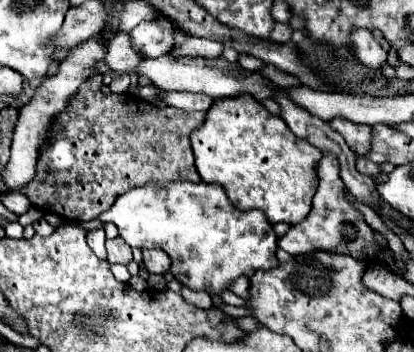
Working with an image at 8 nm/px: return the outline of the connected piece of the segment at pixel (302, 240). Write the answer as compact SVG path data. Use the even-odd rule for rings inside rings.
M328 154L318 164L318 190L312 198L312 210L304 218L304 222L298 222L290 226L288 234L278 240L278 246L286 250L290 256L310 254L316 250L326 250L334 254L350 254L354 260L362 260L370 266L370 262L376 262L382 254L382 246L374 240L374 230L364 222L364 216L360 210L356 210L344 192L342 180L338 176L338 160L330 158ZM350 234L352 234L352 250L350 250Z

